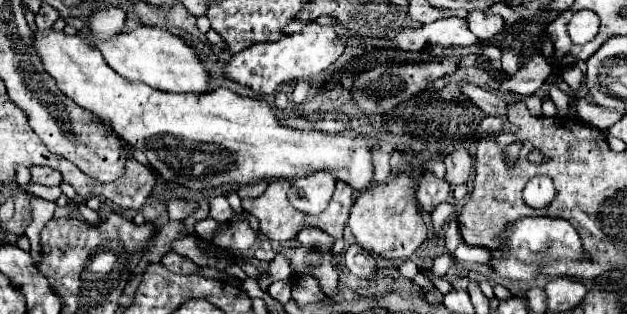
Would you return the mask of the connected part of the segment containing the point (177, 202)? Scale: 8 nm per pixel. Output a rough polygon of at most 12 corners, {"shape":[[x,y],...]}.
{"shape":[[171,199],[169,219],[184,221],[197,207],[194,200]]}

